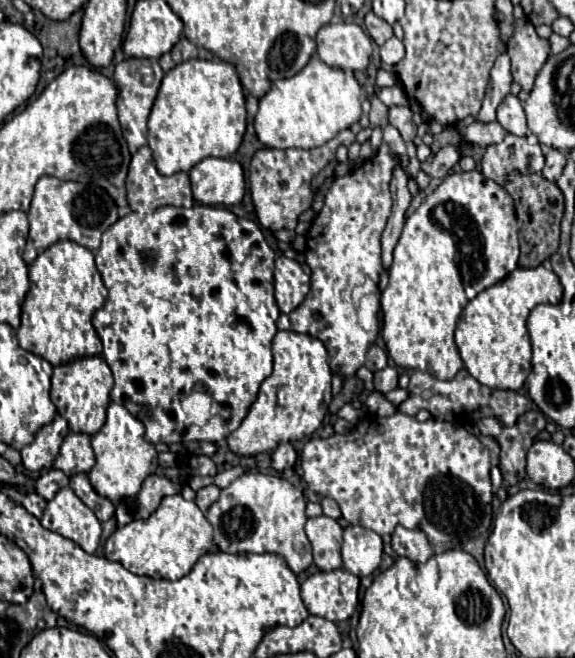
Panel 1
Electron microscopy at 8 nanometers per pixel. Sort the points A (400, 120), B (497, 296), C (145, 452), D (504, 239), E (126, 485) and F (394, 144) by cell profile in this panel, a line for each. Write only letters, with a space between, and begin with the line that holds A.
A
B
C E
D
F

